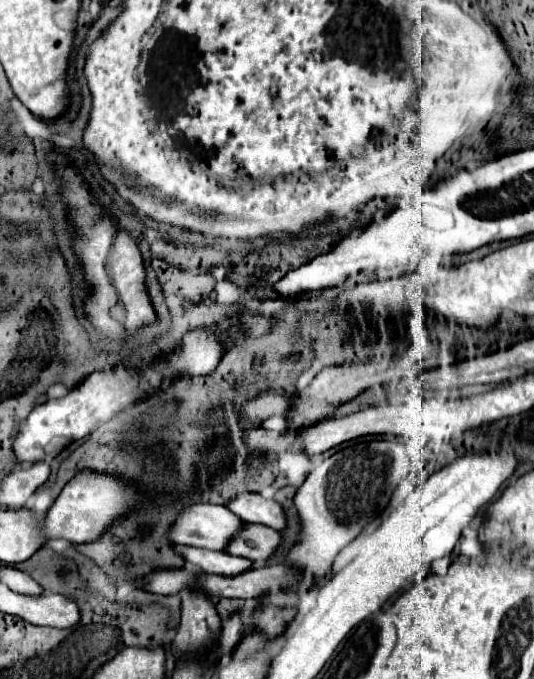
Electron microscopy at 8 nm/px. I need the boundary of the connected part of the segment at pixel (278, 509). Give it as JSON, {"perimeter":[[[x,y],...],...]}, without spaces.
{"perimeter":[[[243,493],[237,499],[229,501],[227,507],[237,513],[245,523],[259,523],[259,525],[267,525],[275,531],[283,531],[287,527],[287,519],[285,519],[285,511],[283,507],[273,501],[273,499],[265,499],[257,493]]]}

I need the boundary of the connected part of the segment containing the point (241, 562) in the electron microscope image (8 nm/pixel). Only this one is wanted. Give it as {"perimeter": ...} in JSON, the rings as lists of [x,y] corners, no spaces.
{"perimeter":[[[175,545],[175,549],[185,557],[187,565],[205,573],[213,575],[223,575],[223,577],[235,577],[253,567],[251,559],[245,557],[235,557],[229,553],[219,553],[219,551],[205,551],[199,547],[181,547]]]}

